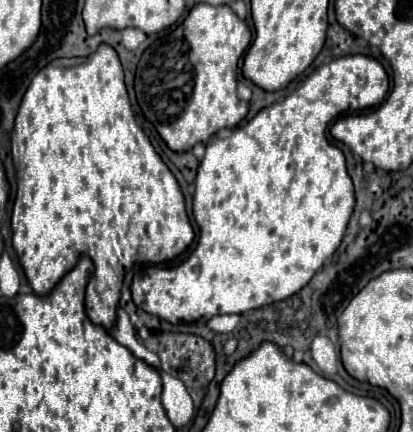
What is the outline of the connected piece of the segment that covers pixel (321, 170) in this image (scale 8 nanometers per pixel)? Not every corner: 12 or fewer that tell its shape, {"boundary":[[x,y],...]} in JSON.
{"boundary":[[318,67],[206,145],[178,267],[134,275],[168,323],[298,293],[354,209],[326,129],[384,67]]}

